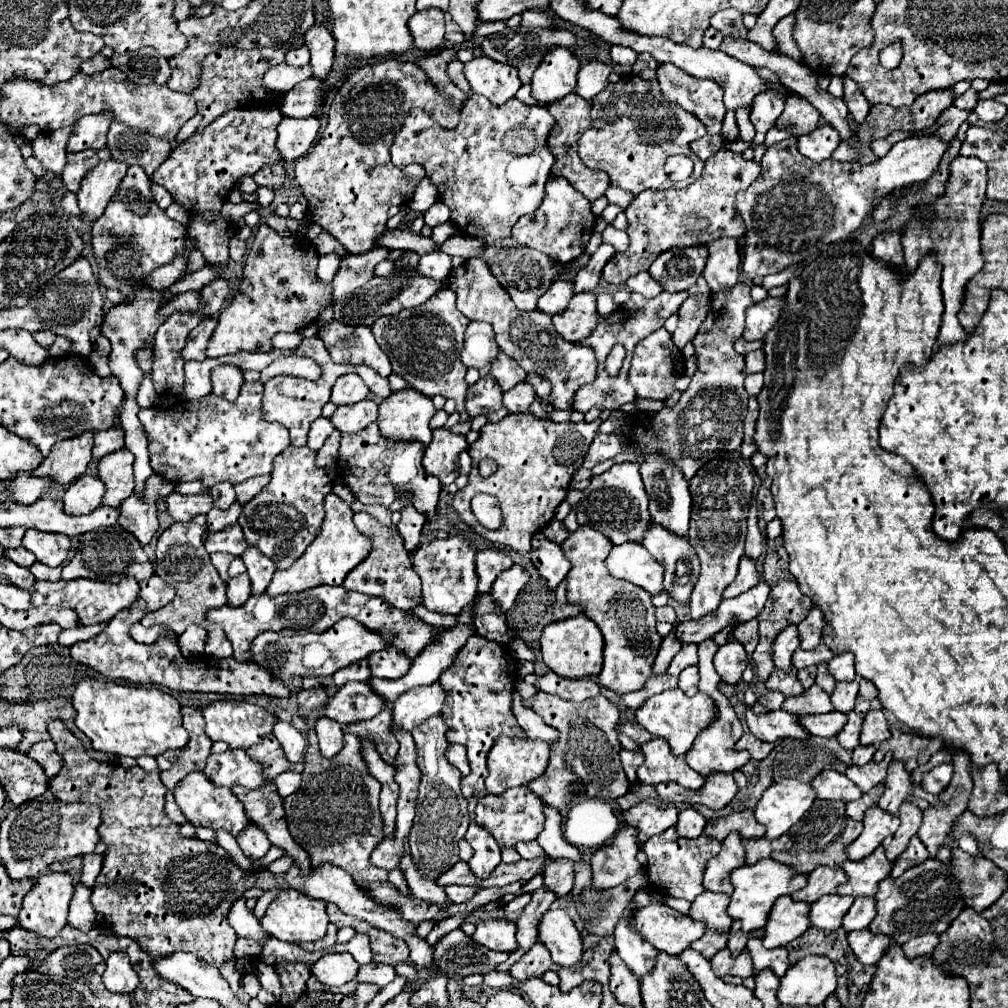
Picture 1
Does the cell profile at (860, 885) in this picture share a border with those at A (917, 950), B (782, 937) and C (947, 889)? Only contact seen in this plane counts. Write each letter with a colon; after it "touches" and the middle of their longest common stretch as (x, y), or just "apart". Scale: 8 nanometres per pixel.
A: apart
B: apart
C: touches (879, 883)

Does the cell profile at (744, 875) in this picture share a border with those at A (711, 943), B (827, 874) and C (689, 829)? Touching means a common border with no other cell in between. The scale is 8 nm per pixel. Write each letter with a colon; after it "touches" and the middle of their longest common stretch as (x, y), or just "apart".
A: touches (727, 909)
B: touches (801, 888)
C: apart

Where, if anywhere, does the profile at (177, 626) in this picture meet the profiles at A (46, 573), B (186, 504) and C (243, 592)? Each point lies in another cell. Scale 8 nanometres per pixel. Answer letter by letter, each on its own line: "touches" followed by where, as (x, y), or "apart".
A: apart
B: touches (190, 519)
C: touches (226, 593)

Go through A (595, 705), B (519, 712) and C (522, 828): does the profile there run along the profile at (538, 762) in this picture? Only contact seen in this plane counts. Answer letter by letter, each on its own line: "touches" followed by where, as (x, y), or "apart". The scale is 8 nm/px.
A: touches (546, 766)
B: touches (537, 739)
C: touches (507, 789)

